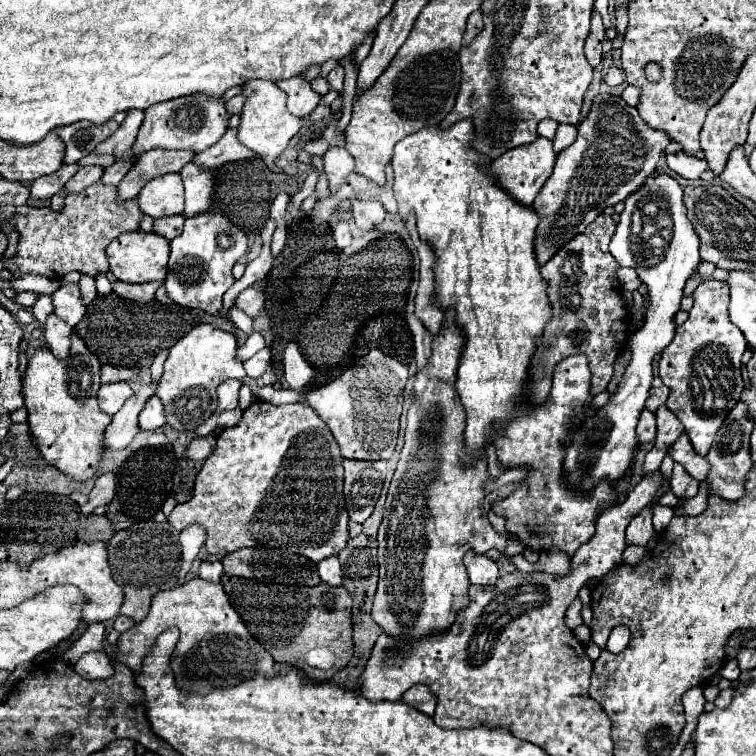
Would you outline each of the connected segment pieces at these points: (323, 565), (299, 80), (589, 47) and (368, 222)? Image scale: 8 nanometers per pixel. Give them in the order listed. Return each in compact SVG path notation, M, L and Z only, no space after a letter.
M328 556L324 560L318 562L318 574L322 578L322 582L330 584L330 586L340 586L342 584L342 568L336 556Z
M296 74L288 80L280 80L280 82L276 82L276 86L288 94L288 110L296 116L306 118L320 102L320 94L316 94L312 90L312 86L304 78L304 74Z
M592 12L592 28L590 34L586 38L586 60L590 62L592 68L600 66L602 60L602 44L604 44L604 24L602 24L602 16L598 12Z
M352 198L350 202L352 202L352 214L358 228L372 230L384 222L386 210L380 202L364 202L360 198Z

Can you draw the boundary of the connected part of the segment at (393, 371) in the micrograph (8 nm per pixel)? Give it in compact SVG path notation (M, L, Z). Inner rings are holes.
M372 348L334 382L306 392L308 404L328 424L342 456L350 460L388 460L398 438L402 392L408 380L408 366Z

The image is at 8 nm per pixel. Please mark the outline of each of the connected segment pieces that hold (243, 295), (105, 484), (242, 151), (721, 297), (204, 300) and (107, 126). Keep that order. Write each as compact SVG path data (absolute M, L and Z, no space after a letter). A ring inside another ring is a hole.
M246 288L238 294L238 298L234 300L234 304L246 312L250 318L256 318L258 316L258 310L264 306L264 294L254 290L254 288Z
M108 472L96 478L96 486L88 496L88 502L80 508L84 516L90 516L96 506L106 506L114 498L114 488L116 488L116 474Z
M228 128L224 138L220 138L220 142L210 146L208 150L196 154L194 162L198 166L220 166L228 162L242 162L242 160L254 160L254 158L258 158L258 154L246 148L244 144L240 144L236 136L236 128Z
M704 282L694 292L694 306L684 324L676 328L674 340L664 348L658 362L658 376L670 388L666 406L684 424L684 430L700 456L706 456L712 440L728 412L744 390L740 366L746 352L744 334L728 318L726 282Z
M206 210L192 218L186 218L184 232L170 242L170 262L166 276L168 296L184 306L198 308L204 312L216 312L222 308L224 292L234 284L232 266L246 254L248 238L246 232L232 224L222 212Z
M114 120L104 124L92 124L92 122L76 122L68 126L58 126L54 132L64 140L66 144L66 164L76 164L80 158L88 156L102 140L106 140L110 134L114 134L118 124Z

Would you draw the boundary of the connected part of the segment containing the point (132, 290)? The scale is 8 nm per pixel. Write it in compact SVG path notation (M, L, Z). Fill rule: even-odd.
M116 282L114 284L114 292L120 298L126 300L134 300L134 302L152 302L156 298L156 290L162 286L164 282L148 282L148 284L126 284L126 282Z

